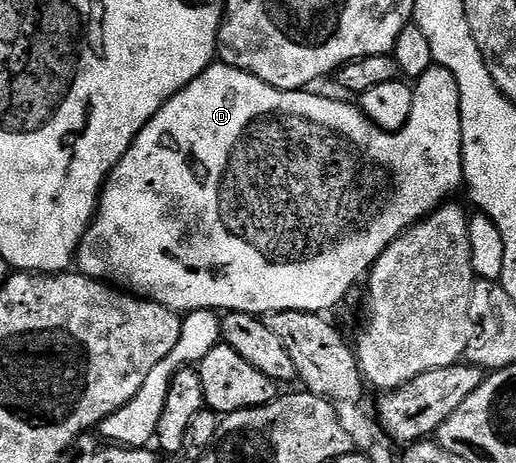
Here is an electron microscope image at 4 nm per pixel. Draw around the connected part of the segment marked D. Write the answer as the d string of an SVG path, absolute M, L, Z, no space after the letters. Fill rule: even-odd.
M212 64L201 76L194 78L181 92L177 92L160 108L153 120L141 128L129 152L115 165L103 183L95 221L85 232L77 255L78 273L100 279L130 292L148 298L170 310L207 310L212 306L218 312L236 310L242 314L266 316L282 310L304 310L323 314L331 310L355 285L370 275L375 261L407 230L422 218L442 206L455 193L460 193L463 181L463 141L461 140L461 96L457 80L451 70L432 66L413 86L413 108L407 123L400 130L383 130L375 125L358 105L338 102L310 94L310 89L278 90L260 78L246 74L232 66Z

